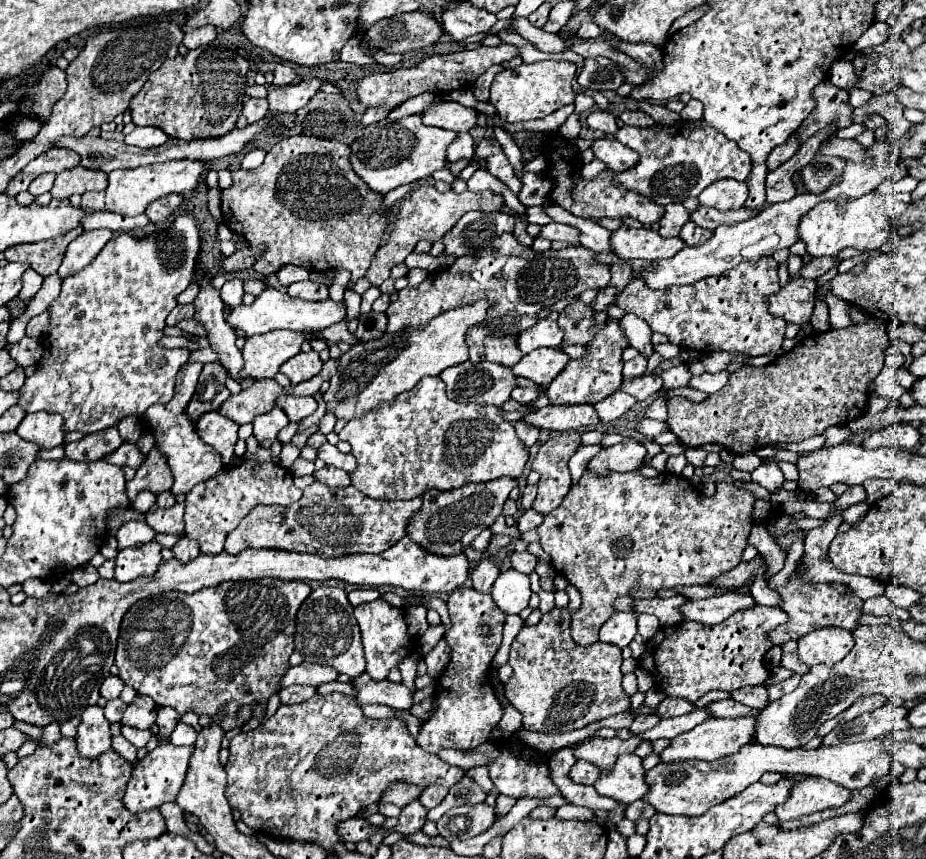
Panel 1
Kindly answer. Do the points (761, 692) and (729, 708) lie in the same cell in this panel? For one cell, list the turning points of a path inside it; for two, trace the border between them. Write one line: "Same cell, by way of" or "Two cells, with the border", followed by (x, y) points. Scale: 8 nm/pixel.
Two cells, with the border (730, 698), (733, 698), (735, 701), (738, 701), (739, 703), (743, 703), (743, 705), (747, 705), (747, 707), (752, 707), (753, 709), (760, 710)

